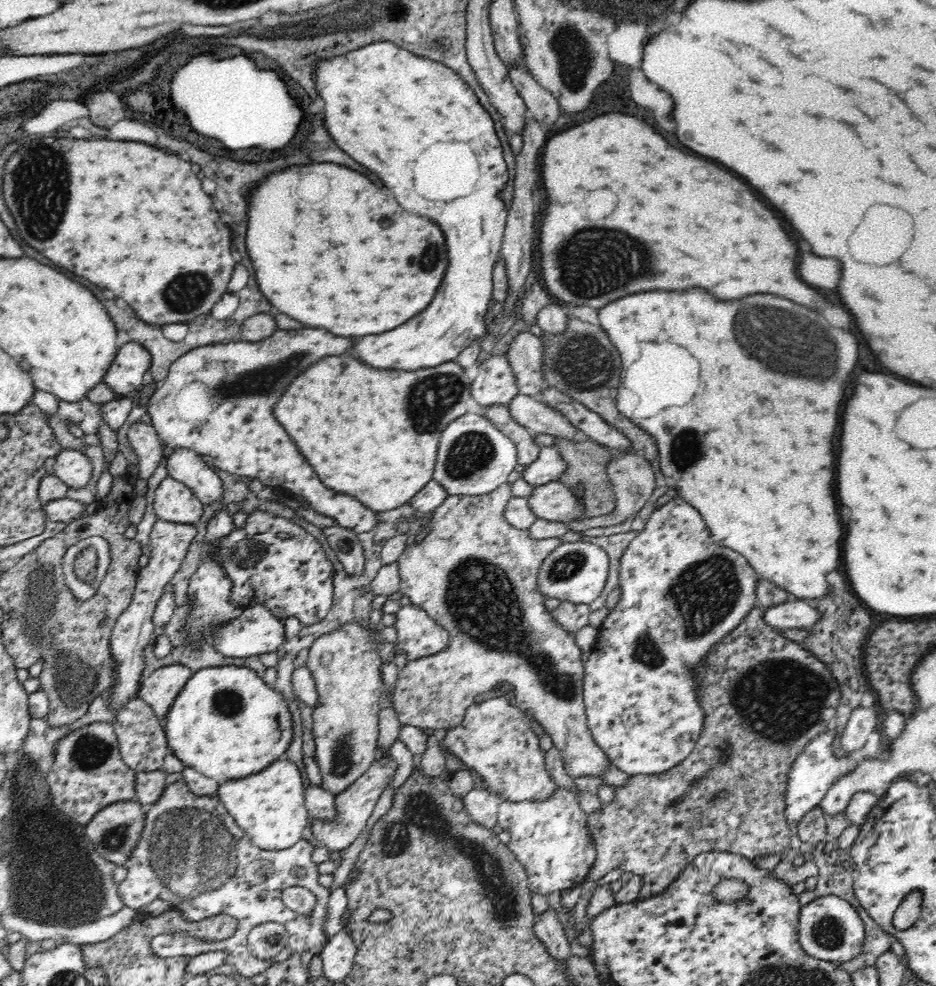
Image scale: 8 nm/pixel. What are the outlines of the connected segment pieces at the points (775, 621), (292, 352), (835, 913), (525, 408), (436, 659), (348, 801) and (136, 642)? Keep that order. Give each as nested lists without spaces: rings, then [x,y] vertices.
[[[790,598],[779,606],[762,608],[762,618],[775,630],[814,626],[820,620],[820,613],[806,600]]]
[[[302,328],[302,330],[276,329],[260,342],[230,341],[189,350],[170,365],[166,378],[158,383],[148,400],[148,414],[152,426],[159,434],[161,442],[169,448],[187,448],[197,452],[198,455],[210,456],[220,471],[238,477],[255,478],[266,487],[302,497],[310,503],[310,507],[316,513],[336,520],[338,525],[357,536],[369,532],[374,529],[377,513],[369,510],[352,496],[328,490],[314,474],[310,464],[300,456],[300,452],[290,442],[288,434],[272,413],[272,406],[278,402],[280,394],[286,390],[290,380],[296,378],[296,374],[306,370],[312,362],[330,354],[342,354],[348,348],[350,348],[348,338],[330,336],[328,330]]]
[[[835,894],[814,898],[808,904],[801,904],[798,914],[798,934],[796,942],[808,957],[826,960],[834,964],[844,963],[858,957],[864,940],[864,923],[852,905]]]
[[[518,393],[510,402],[506,402],[510,417],[532,434],[550,434],[568,439],[586,439],[564,415],[548,407],[542,401],[526,394]]]
[[[507,483],[479,496],[448,496],[440,506],[420,519],[422,529],[428,531],[424,540],[418,544],[410,541],[399,556],[401,591],[410,598],[412,605],[426,611],[432,620],[448,631],[449,643],[446,650],[408,660],[399,669],[392,691],[393,707],[402,727],[414,726],[430,733],[448,732],[464,720],[468,706],[476,703],[476,694],[508,686],[516,697],[518,709],[546,728],[570,777],[600,777],[602,770],[612,764],[595,744],[586,721],[582,650],[574,642],[574,633],[566,633],[554,623],[550,611],[544,608],[545,597],[536,589],[536,572],[542,560],[560,546],[560,542],[558,538],[533,540],[529,530],[513,528],[503,515],[510,498],[513,495]]]
[[[378,758],[371,767],[350,784],[340,794],[334,794],[334,805],[336,805],[336,816],[332,820],[310,817],[310,828],[312,836],[325,846],[329,851],[344,850],[348,848],[356,838],[365,830],[367,820],[370,818],[380,794],[384,792],[386,784],[392,780],[396,772],[396,761]]]
[[[156,519],[149,535],[150,554],[145,567],[139,569],[132,594],[132,603],[120,614],[110,632],[110,655],[112,655],[112,680],[106,688],[106,707],[114,716],[123,706],[138,698],[144,670],[144,652],[147,644],[152,642],[152,633],[158,632],[152,622],[153,613],[160,597],[165,593],[165,586],[179,570],[184,554],[188,551],[197,531],[194,525],[180,524]]]

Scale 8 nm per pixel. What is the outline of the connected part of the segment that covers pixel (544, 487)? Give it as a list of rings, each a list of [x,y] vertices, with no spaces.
[[[553,481],[536,486],[526,498],[536,518],[559,523],[586,519],[583,504],[576,502],[576,496],[561,482]]]

